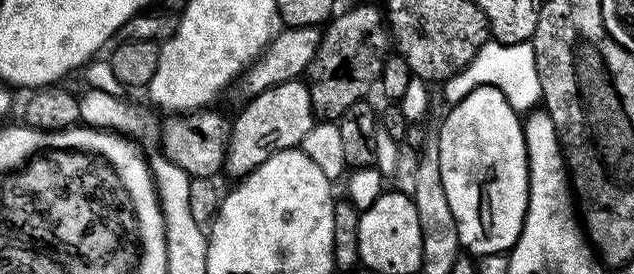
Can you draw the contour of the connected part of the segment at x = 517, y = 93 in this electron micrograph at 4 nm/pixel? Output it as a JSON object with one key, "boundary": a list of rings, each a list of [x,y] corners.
{"boundary":[[[490,42],[484,44],[475,54],[475,58],[463,71],[447,81],[444,85],[445,96],[449,102],[456,102],[467,98],[471,90],[491,86],[497,88],[507,98],[507,102],[519,114],[528,114],[542,103],[541,79],[537,73],[537,55],[532,43],[498,44]]]}

